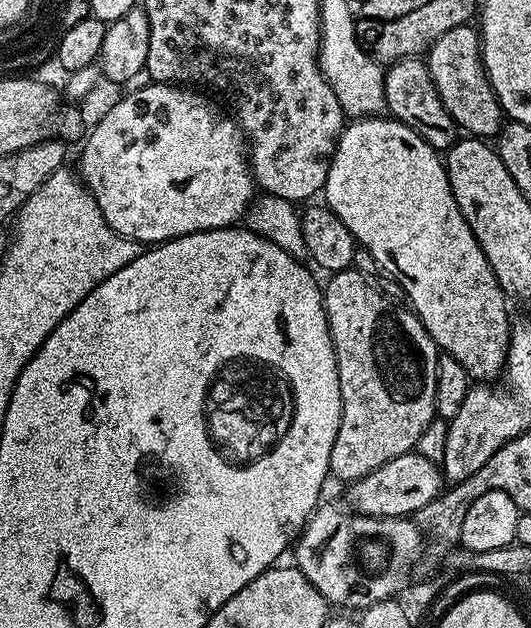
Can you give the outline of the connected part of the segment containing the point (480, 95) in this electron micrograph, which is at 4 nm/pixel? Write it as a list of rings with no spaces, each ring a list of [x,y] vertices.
[[[468,23],[446,31],[446,35],[437,37],[426,51],[426,64],[430,79],[454,123],[465,134],[481,139],[495,138],[502,128],[502,110],[480,57],[479,32]]]

